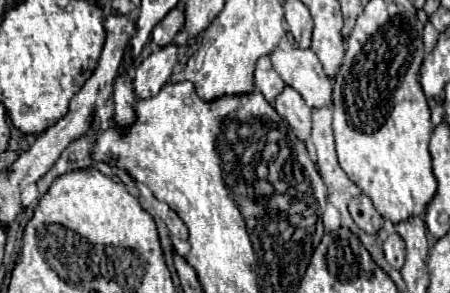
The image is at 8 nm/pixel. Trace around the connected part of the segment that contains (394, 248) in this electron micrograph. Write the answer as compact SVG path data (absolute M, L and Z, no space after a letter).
M392 233L384 241L384 255L386 255L386 261L394 269L402 269L404 259L406 259L406 245L404 245L404 241L402 241L402 237L398 233Z

